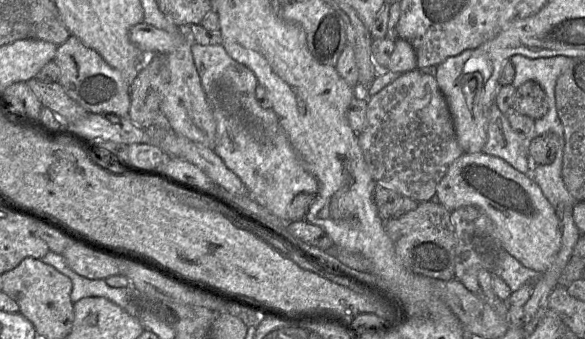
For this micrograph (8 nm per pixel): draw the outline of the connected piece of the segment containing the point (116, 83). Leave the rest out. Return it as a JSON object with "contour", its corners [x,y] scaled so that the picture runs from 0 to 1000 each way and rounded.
{"contour":[[[120,103],[111,127],[97,139],[91,180],[103,204],[99,245],[113,277],[150,333],[219,348],[222,257],[209,218],[186,195],[164,150],[144,136],[130,109]]]}

